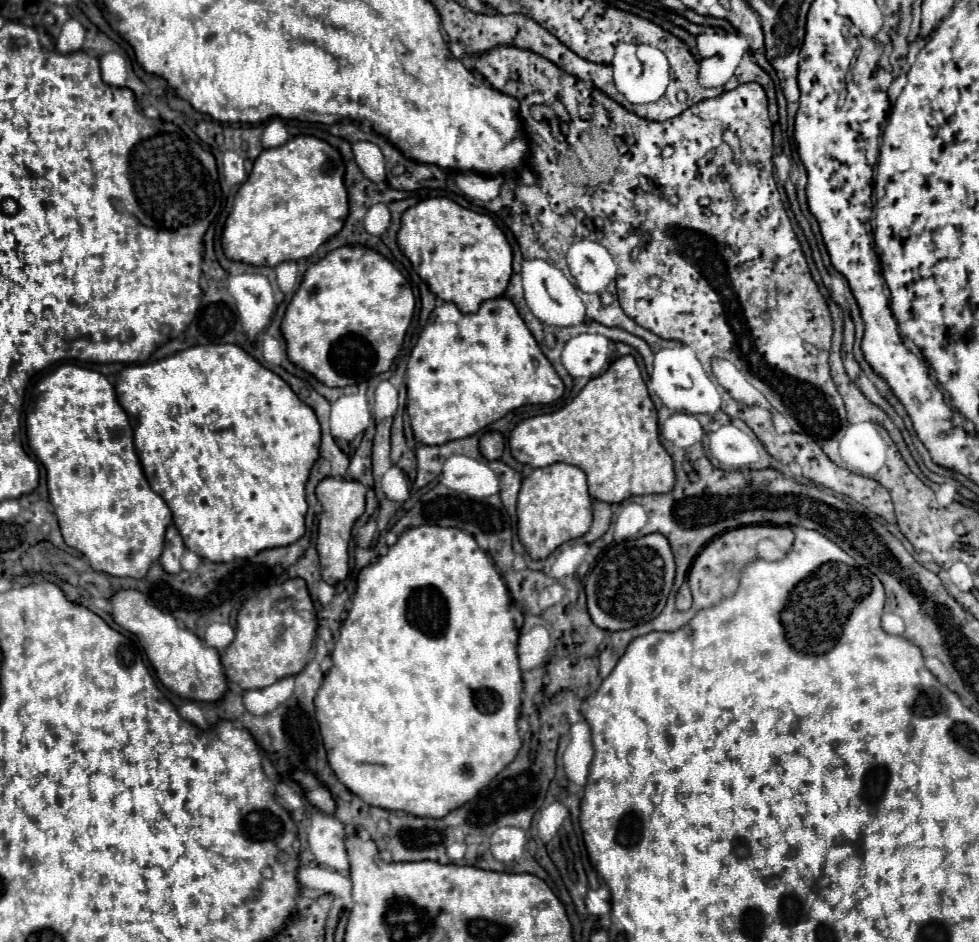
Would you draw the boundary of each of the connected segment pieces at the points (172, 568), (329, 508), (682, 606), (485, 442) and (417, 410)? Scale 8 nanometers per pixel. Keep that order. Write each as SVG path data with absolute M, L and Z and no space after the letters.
M170 524L166 528L166 542L164 542L164 550L160 556L160 564L168 574L178 574L180 572L180 558L184 554L184 544L182 538L176 530L174 524Z
M324 478L324 482L316 486L316 498L322 504L316 550L322 566L322 580L328 584L336 584L348 576L348 542L354 522L364 512L364 496L366 496L366 488L356 480Z
M684 582L684 584L680 586L678 594L676 594L676 608L678 608L680 612L686 612L690 606L692 606L692 594L690 594L688 584Z
M486 432L480 438L480 452L486 460L498 460L504 450L504 438L500 432Z
M506 296L486 300L474 314L460 312L452 302L436 306L430 314L428 324L420 332L416 346L412 348L406 368L406 388L406 410L410 416L414 438L420 444L428 446L438 446L450 440L472 436L488 424L500 420L514 408L520 408L524 404L550 404L564 392L564 384L558 378L556 370L540 352L516 306Z

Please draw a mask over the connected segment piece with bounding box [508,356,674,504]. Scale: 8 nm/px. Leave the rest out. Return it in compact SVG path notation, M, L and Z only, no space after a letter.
M622 356L610 364L610 368L592 378L580 394L552 414L540 414L526 418L516 424L510 434L510 452L512 456L532 468L544 468L554 462L566 462L588 472L588 490L590 496L608 504L622 502L630 496L646 494L668 494L674 488L674 468L672 458L664 450L658 438L658 418L656 408L648 396L646 382L640 376L638 364L632 356Z

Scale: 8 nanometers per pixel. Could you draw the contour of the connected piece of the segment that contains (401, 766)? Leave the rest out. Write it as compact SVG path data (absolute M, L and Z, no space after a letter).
M437 524L408 528L386 556L382 556L376 564L368 564L366 568L362 568L352 604L354 606L342 624L340 638L330 654L332 668L324 676L324 684L314 698L316 720L320 726L324 748L328 752L328 764L334 770L336 778L370 806L378 806L384 810L402 810L414 816L444 818L448 812L460 808L462 804L472 800L482 788L486 788L516 758L522 746L516 726L522 694L516 642L522 628L522 612L514 606L502 576L488 560L488 554L480 550L474 536L466 534L460 528L442 528Z

